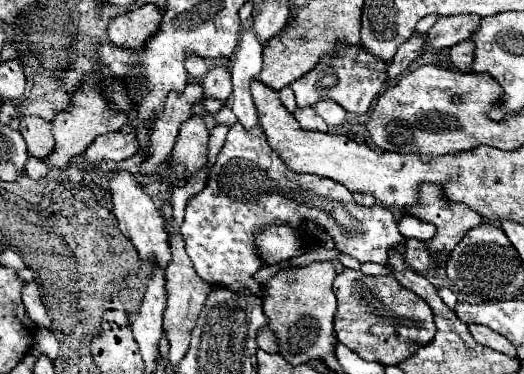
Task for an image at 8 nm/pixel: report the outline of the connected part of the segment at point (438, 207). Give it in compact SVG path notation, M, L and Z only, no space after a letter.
M421 188L421 204L417 208L407 208L405 212L435 224L437 234L427 242L427 250L433 258L449 254L471 228L483 224L479 212L465 204L447 204L437 188Z

